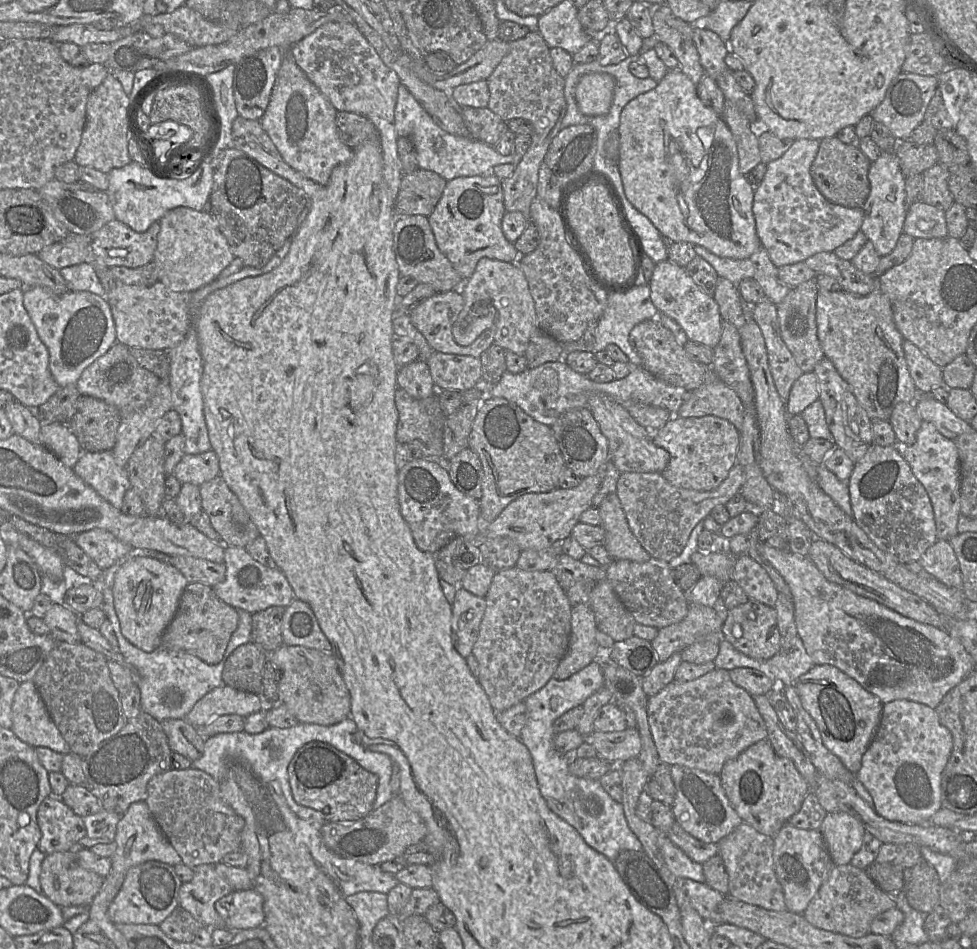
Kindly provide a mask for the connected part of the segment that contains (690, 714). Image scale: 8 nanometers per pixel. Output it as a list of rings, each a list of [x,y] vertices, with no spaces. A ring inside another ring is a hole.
[[[715,668],[691,681],[673,680],[648,699],[648,722],[660,761],[720,775],[724,764],[739,756],[751,745],[767,739],[767,728],[754,697],[737,686],[729,671]]]

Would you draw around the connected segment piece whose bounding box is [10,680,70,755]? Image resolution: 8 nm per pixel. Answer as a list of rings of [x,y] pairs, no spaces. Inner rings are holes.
[[[31,681],[19,684],[12,703],[12,732],[31,747],[47,747],[60,754],[70,752],[70,747],[50,718],[37,688]]]

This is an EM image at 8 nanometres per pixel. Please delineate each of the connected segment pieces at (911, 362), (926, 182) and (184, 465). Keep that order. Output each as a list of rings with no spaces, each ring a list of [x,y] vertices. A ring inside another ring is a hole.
[[[903,339],[902,349],[911,379],[917,390],[930,393],[933,387],[943,384],[942,368],[936,365],[916,345]]]
[[[937,163],[923,172],[922,201],[943,211],[954,203],[948,187],[949,169]]]
[[[213,450],[196,455],[185,454],[176,465],[173,475],[182,484],[191,483],[200,487],[220,475],[218,456]]]

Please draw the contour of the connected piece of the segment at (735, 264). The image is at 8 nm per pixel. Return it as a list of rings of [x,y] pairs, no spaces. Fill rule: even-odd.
[[[700,245],[693,246],[697,255],[705,259],[717,272],[718,276],[738,286],[746,278],[754,278],[755,267],[750,258],[732,259],[717,256]]]

